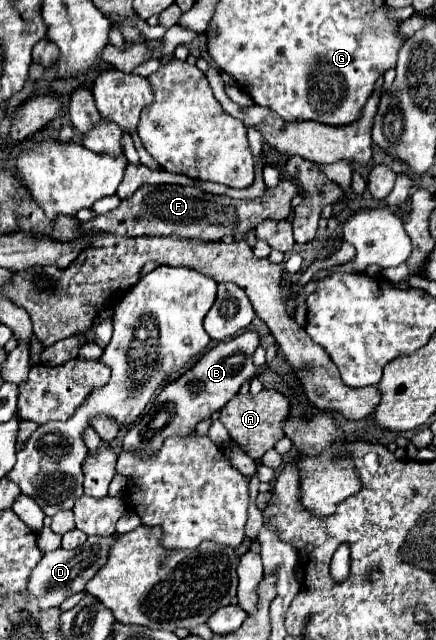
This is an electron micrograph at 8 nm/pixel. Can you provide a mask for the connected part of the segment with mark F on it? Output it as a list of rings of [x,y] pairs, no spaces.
[[[280,180],[278,186],[266,188],[260,198],[232,200],[228,196],[202,194],[194,186],[140,186],[132,198],[120,202],[120,206],[108,214],[96,216],[90,222],[82,222],[84,230],[102,230],[118,236],[180,236],[196,240],[220,240],[226,234],[246,234],[266,218],[284,220],[292,212],[292,198],[298,196],[298,184],[294,180]]]

